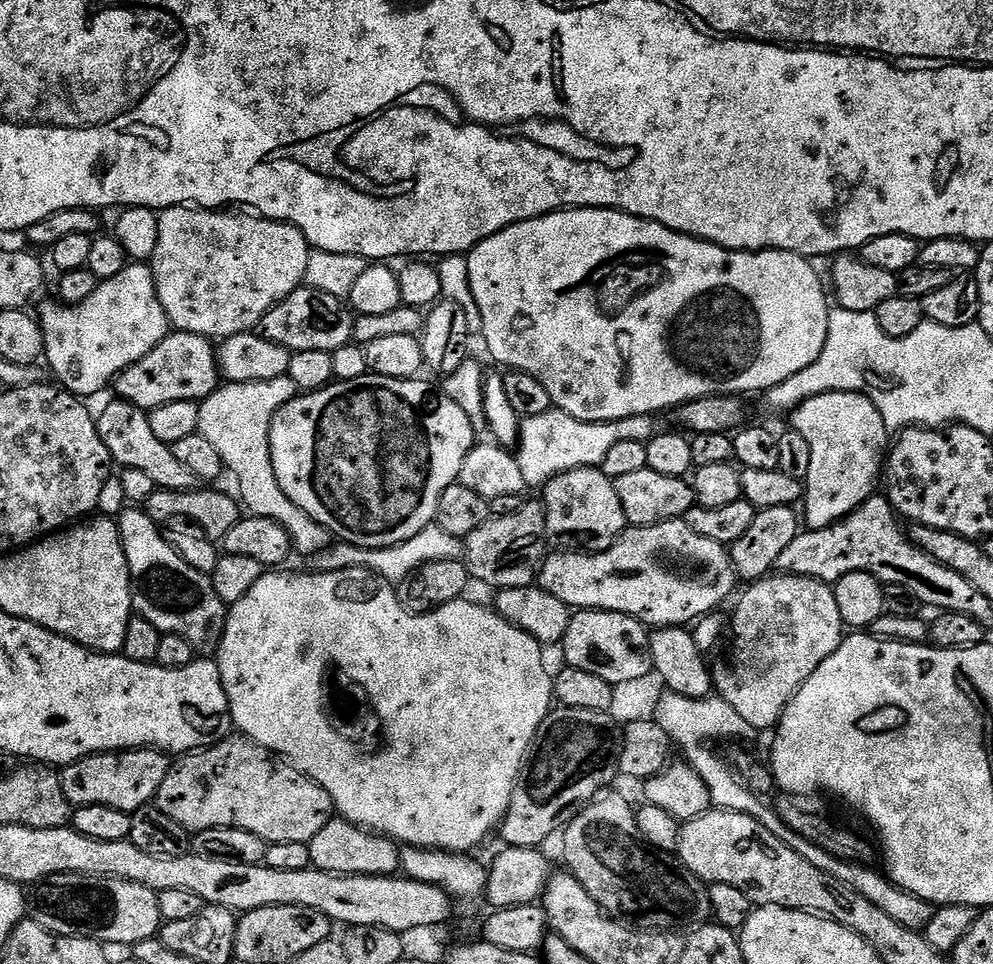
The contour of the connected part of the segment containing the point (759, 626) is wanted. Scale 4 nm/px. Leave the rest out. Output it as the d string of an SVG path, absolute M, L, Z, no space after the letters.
M769 574L763 580L747 585L744 593L739 593L740 601L736 604L732 616L730 612L730 636L732 645L728 648L728 661L711 669L715 695L720 696L741 718L746 718L749 729L775 729L781 716L788 708L788 703L798 694L798 690L838 650L845 638L846 629L842 614L838 614L836 593L829 585L805 576L791 574Z

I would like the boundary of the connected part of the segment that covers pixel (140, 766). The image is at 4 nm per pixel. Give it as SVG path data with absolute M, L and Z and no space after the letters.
M138 748L126 752L99 752L73 764L63 765L60 772L62 790L74 806L110 806L129 814L147 808L155 801L166 778L170 760L155 748Z

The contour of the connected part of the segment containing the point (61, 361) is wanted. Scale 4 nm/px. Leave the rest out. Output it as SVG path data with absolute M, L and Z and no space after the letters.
M144 262L129 263L122 274L100 281L98 290L80 304L48 303L41 303L38 308L38 319L44 331L44 360L52 367L59 387L67 388L72 395L81 398L96 396L107 384L109 387L120 373L146 358L146 354L165 340L170 331L168 315L158 298L154 274Z

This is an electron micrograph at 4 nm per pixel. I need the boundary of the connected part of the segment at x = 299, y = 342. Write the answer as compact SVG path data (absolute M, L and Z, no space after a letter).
M307 286L296 288L282 302L275 304L259 322L258 334L295 354L302 350L326 350L332 353L353 343L354 313L341 297L322 294Z

